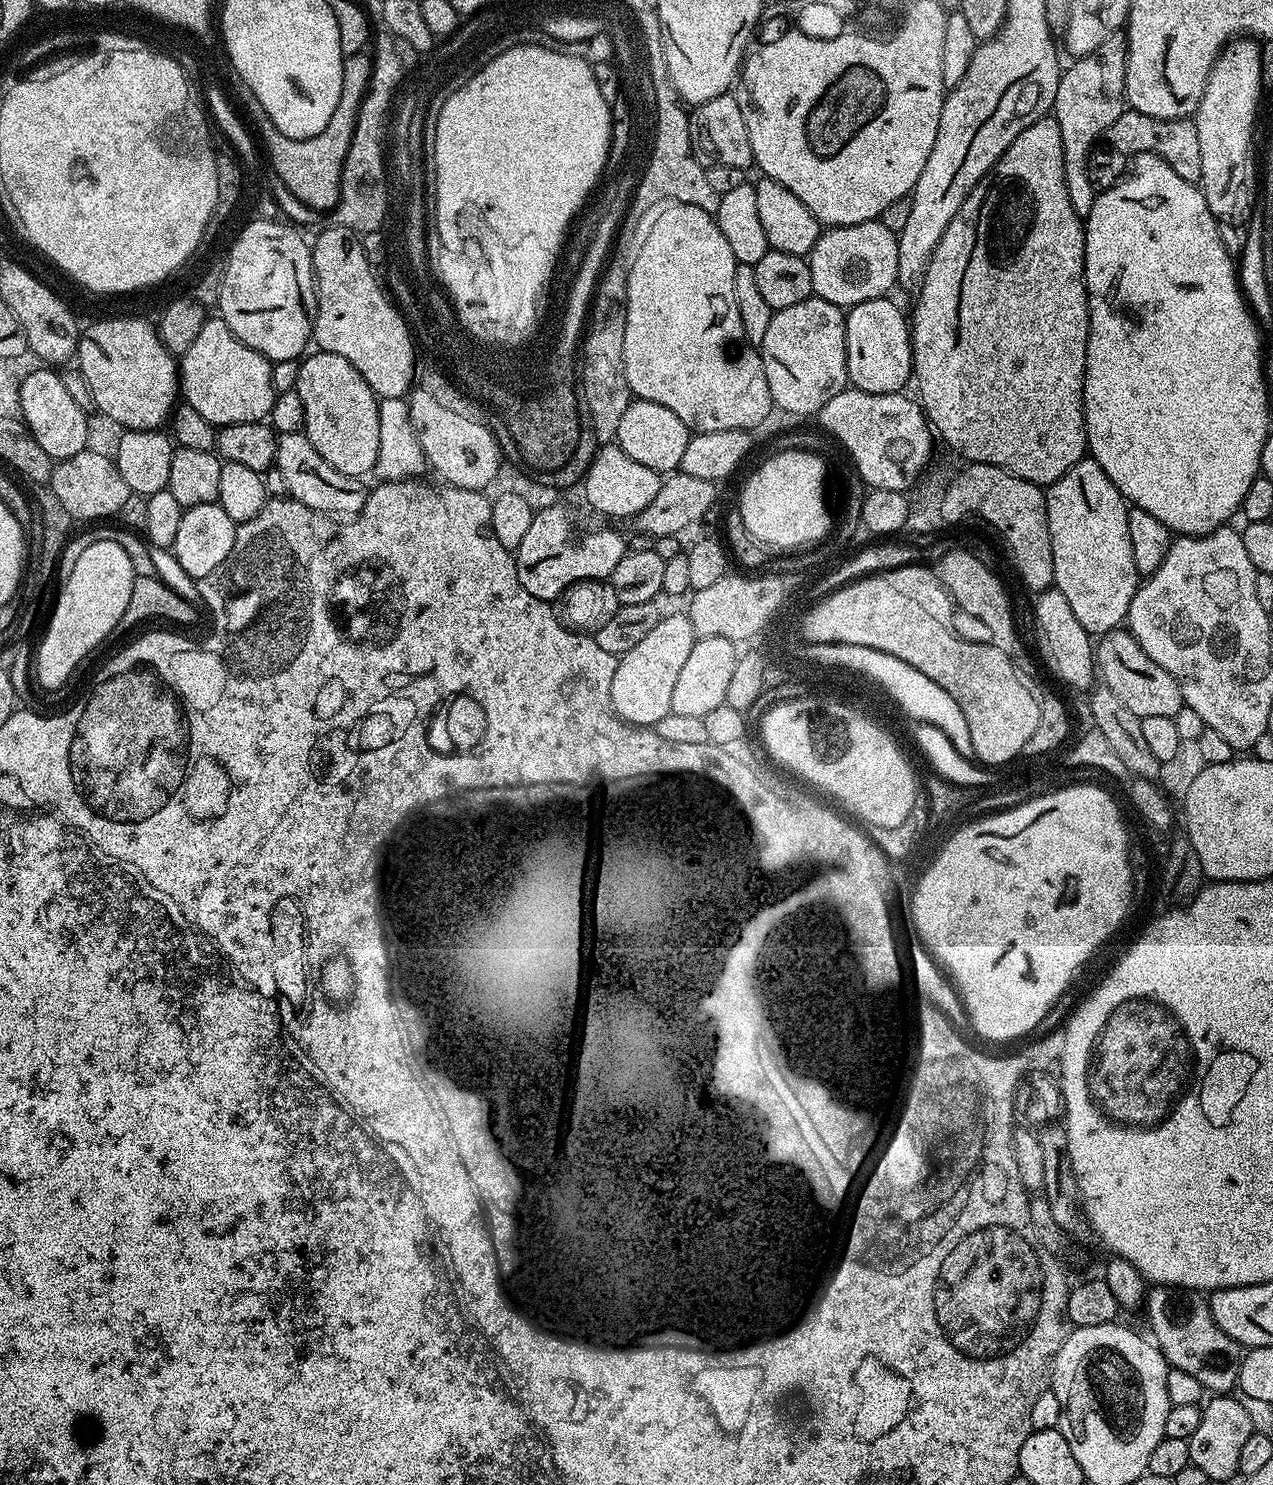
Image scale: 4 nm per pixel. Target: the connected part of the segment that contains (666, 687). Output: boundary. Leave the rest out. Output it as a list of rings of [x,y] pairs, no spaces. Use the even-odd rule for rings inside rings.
[[[661,615],[658,626],[634,646],[625,656],[619,657],[614,670],[614,682],[610,686],[612,708],[627,724],[654,726],[672,710],[674,682],[678,682],[678,673],[690,650],[696,645],[698,637],[692,629],[687,615]]]

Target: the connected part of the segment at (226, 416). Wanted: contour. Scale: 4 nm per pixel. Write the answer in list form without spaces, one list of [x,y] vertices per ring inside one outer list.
[[[205,319],[190,350],[178,360],[183,403],[217,426],[263,421],[271,413],[277,394],[272,385],[272,365],[273,361],[239,340],[224,320]]]

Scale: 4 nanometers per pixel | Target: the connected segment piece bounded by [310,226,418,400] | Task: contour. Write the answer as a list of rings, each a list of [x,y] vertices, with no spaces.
[[[331,226],[311,241],[312,275],[316,277],[316,310],[312,321],[312,340],[322,352],[338,354],[346,358],[362,378],[376,392],[380,400],[386,398],[407,397],[414,384],[418,367],[412,362],[412,348],[408,348],[408,336],[404,336],[404,324],[396,320],[399,308],[390,299],[389,293],[376,281],[372,268],[368,265],[368,256],[359,244],[357,233],[348,228]]]

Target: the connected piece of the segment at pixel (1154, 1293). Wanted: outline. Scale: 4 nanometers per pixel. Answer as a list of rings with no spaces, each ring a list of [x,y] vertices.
[[[1149,1287],[1146,1309],[1152,1323],[1150,1336],[1171,1367],[1194,1374],[1209,1393],[1228,1394],[1238,1385],[1242,1346],[1214,1322],[1208,1302],[1205,1293],[1194,1292],[1191,1288]]]

